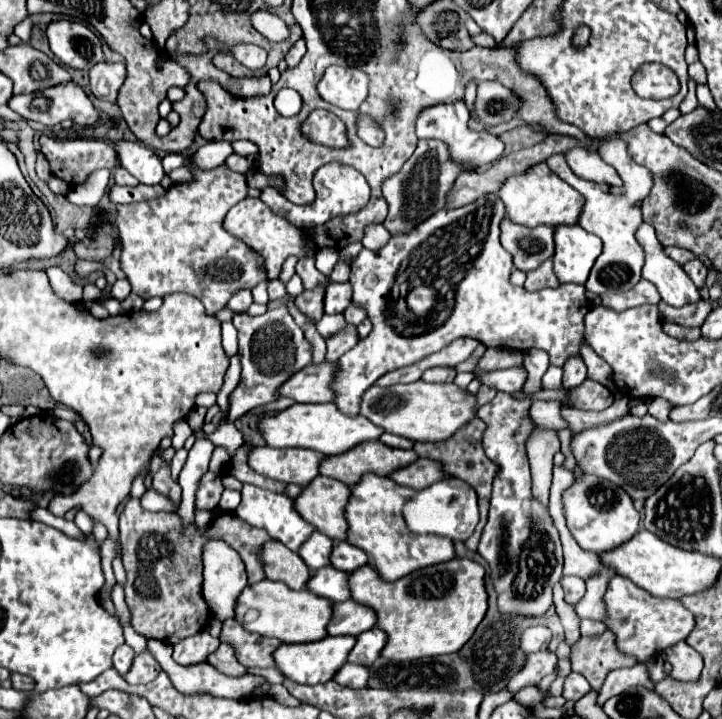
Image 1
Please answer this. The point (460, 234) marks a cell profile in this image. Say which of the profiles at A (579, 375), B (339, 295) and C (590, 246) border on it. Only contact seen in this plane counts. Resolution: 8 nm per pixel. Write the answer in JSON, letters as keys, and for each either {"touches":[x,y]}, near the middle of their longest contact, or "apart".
{"A":{"touches":[569,356]},"B":{"touches":[352,290]},"C":{"touches":[573,282]}}

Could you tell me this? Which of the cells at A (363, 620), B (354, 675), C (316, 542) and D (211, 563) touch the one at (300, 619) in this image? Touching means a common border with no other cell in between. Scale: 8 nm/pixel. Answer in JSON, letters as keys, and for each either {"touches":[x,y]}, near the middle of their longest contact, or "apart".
{"A":{"touches":[329,619]},"B":"apart","C":"apart","D":{"touches":[235,600]}}

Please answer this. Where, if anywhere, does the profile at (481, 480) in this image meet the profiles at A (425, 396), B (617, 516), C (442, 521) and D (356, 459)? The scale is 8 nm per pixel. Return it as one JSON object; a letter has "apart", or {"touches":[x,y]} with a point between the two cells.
{"A":{"touches":[446,438]},"B":"apart","C":{"touches":[476,501]},"D":{"touches":[416,453]}}

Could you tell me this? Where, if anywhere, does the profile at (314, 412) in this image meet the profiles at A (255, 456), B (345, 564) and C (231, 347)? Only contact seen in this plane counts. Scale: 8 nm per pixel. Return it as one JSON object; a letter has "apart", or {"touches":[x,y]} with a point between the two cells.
{"A":{"touches":[297,447]},"B":"apart","C":"apart"}

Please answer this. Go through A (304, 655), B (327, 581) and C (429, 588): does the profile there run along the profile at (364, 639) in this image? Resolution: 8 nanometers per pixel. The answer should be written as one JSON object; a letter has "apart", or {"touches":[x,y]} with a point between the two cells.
{"A":{"touches":[351,648]},"B":"apart","C":{"touches":[386,637]}}

